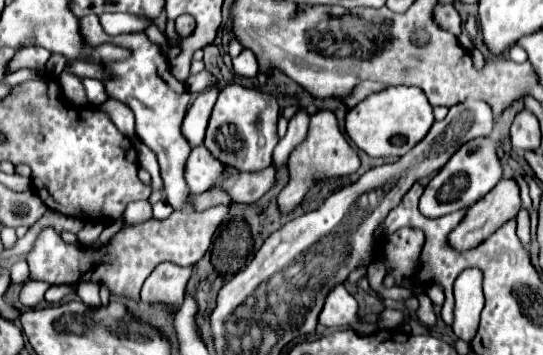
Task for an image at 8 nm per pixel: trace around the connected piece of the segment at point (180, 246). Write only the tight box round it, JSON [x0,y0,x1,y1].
[28,206,228,298]

